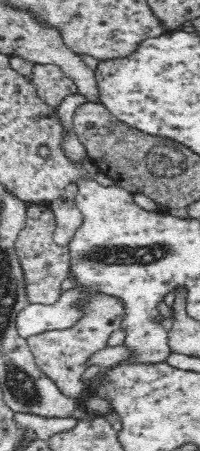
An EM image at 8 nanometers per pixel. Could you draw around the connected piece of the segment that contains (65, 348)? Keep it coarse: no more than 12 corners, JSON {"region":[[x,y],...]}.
{"region":[[89,294],[85,316],[26,340],[64,395],[86,392],[91,354],[120,328],[123,303]]}

